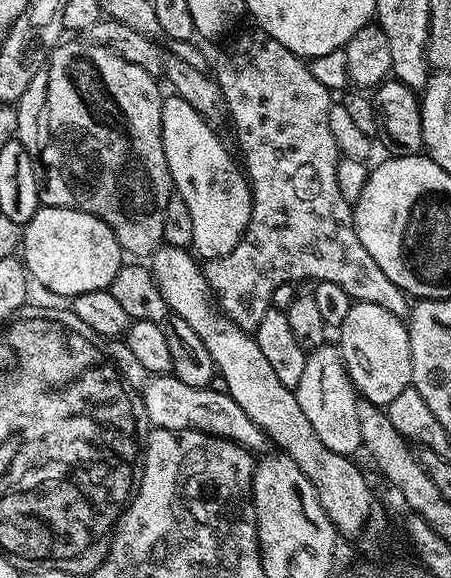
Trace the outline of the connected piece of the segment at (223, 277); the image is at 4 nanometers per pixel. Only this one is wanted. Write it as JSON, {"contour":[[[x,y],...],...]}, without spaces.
{"contour":[[[252,31],[243,33],[222,50],[215,71],[217,85],[219,90],[223,90],[223,98],[229,107],[228,119],[233,120],[233,128],[237,131],[240,159],[247,173],[249,190],[253,194],[249,225],[235,250],[214,260],[205,260],[203,264],[217,307],[227,318],[231,318],[231,322],[235,322],[235,326],[252,333],[271,307],[272,294],[277,286],[297,280],[326,280],[347,290],[349,297],[358,304],[371,302],[371,306],[383,306],[383,310],[391,314],[408,317],[410,297],[399,286],[395,286],[395,282],[391,282],[391,278],[379,270],[375,258],[363,250],[363,242],[359,242],[359,234],[355,234],[353,205],[343,198],[339,190],[339,153],[329,121],[334,97],[329,88],[323,86],[323,82],[318,82],[315,74],[311,74],[308,63],[302,57],[275,42],[271,34]]]}

